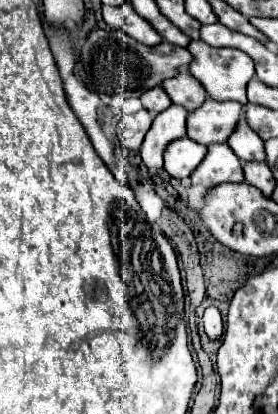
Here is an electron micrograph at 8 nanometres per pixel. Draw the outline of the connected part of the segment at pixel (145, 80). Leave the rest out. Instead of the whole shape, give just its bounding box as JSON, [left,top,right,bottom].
[79,29,191,105]

